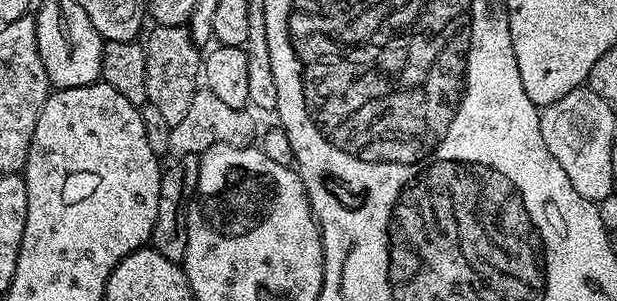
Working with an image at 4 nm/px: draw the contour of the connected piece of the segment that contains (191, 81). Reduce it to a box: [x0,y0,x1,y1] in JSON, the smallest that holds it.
[143,25,202,126]

